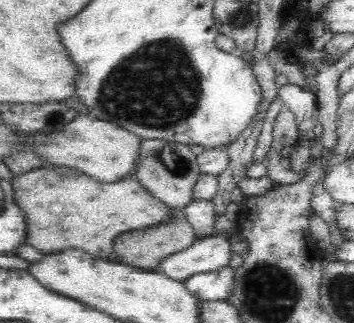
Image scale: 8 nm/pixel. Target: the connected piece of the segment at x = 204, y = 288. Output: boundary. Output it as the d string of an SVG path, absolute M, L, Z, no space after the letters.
M226 267L220 271L196 273L185 279L188 291L202 302L224 301L233 292L236 269Z

